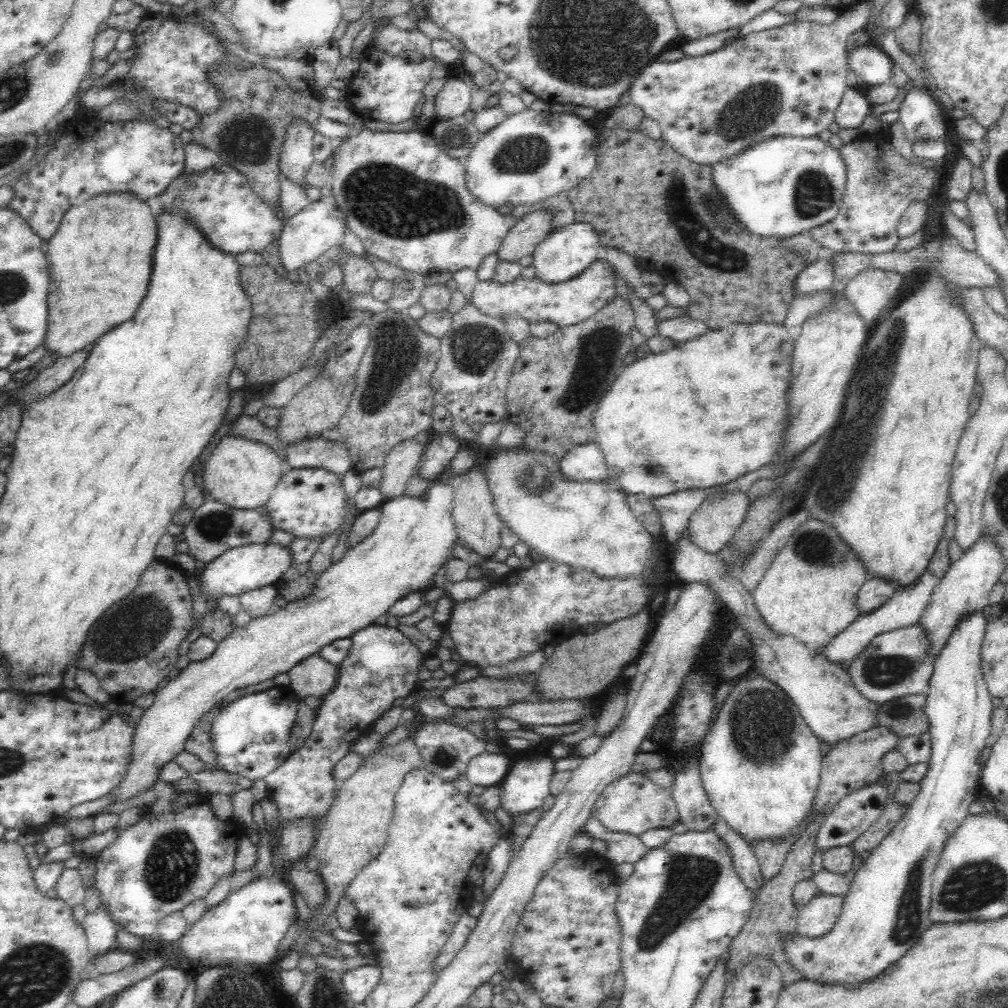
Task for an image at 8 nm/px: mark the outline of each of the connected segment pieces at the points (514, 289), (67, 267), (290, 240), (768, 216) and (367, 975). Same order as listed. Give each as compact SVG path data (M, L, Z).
M600 256L578 276L574 276L562 284L551 284L539 280L537 276L533 278L520 276L508 284L499 284L494 280L481 281L474 287L470 302L482 314L492 318L503 320L504 318L519 316L529 324L532 322L551 322L558 329L566 328L584 322L584 320L592 318L594 314L598 314L602 308L606 308L617 296L618 276L617 271Z
M102 194L68 210L58 232L48 240L47 329L42 345L57 358L94 345L105 333L130 320L146 296L156 218L131 194Z
M322 198L319 202L312 202L285 222L284 231L279 239L279 257L282 268L291 276L298 275L299 270L304 270L308 264L314 263L318 256L339 246L347 230L346 218L333 200Z
M777 136L776 138L764 140L758 142L754 146L750 146L745 150L742 150L740 154L736 154L734 158L728 158L724 162L718 162L712 166L714 169L714 183L718 186L718 189L724 192L730 208L734 210L734 214L738 216L738 220L750 230L753 234L758 234L763 238L788 238L788 236L795 236L802 233L808 233L812 228L820 227L821 224L826 224L833 220L838 212L842 209L843 194L846 188L847 182L847 170L846 163L844 163L844 157L840 154L840 151L830 144L830 141L824 141L818 136L816 138L802 138L798 136Z
M360 966L352 972L346 972L341 978L346 994L352 1002L364 1003L380 980L380 967Z

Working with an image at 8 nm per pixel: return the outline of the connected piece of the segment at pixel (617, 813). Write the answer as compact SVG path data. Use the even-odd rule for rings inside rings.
M630 772L613 780L596 799L591 817L612 832L630 832L640 836L654 828L674 827L679 821L677 804L671 793L660 788L642 772Z

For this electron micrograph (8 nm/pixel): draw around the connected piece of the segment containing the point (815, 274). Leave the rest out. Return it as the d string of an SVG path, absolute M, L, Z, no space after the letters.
M828 258L810 264L796 276L793 283L793 296L812 296L816 292L832 289L832 265Z

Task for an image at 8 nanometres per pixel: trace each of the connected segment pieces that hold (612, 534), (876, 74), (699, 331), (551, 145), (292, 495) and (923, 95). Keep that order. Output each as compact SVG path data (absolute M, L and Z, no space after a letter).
M525 446L517 450L498 448L496 454L488 456L488 464L483 467L496 511L503 523L508 524L531 548L533 555L554 562L580 567L597 574L600 578L632 578L654 572L655 536L645 529L631 511L627 500L628 492L610 476L600 483L574 483L564 481L559 473L558 462L550 462L540 454L532 456Z
M862 45L846 51L846 64L858 80L866 84L879 85L889 82L892 60L884 50L871 45Z
M656 314L655 319L657 322L657 336L668 338L676 343L698 338L708 330L703 322L690 318L688 314L668 320L661 319Z
M533 109L523 110L516 114L507 115L507 117L491 128L488 132L481 135L480 140L474 145L474 148L469 152L469 155L464 159L464 186L472 195L472 199L484 204L486 207L494 209L506 206L522 207L536 205L538 202L546 201L560 192L570 190L570 188L580 184L584 178L590 176L590 173L596 168L597 159L597 144L599 142L598 134L594 132L594 128L590 128L587 121L580 118L578 114L554 113L552 111L534 111Z
M287 468L264 504L271 526L290 534L293 540L323 541L343 529L348 516L348 494L341 475L325 468Z
M926 88L908 89L899 106L899 120L910 140L945 138L946 126L938 101Z

